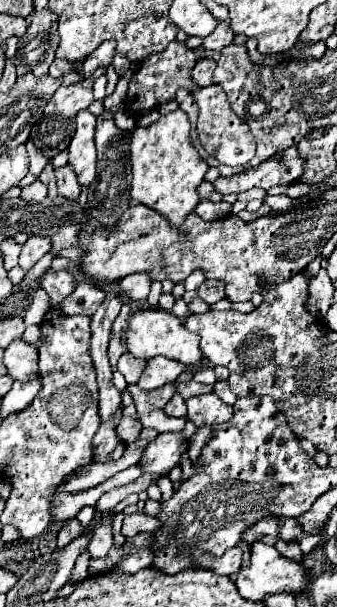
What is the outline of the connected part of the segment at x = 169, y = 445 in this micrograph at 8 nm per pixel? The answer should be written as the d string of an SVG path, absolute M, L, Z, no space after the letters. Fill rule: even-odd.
M187 421L185 429L181 433L159 433L147 447L137 463L143 473L163 475L181 459L181 439L189 441L189 437L197 431L197 427Z

